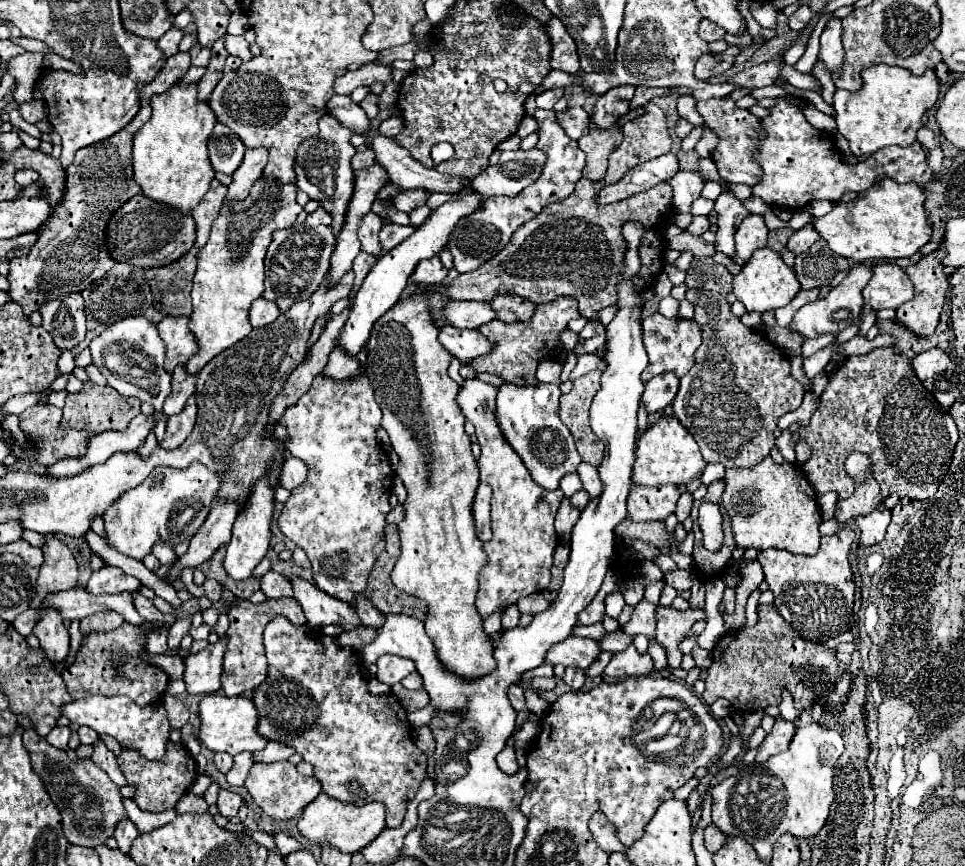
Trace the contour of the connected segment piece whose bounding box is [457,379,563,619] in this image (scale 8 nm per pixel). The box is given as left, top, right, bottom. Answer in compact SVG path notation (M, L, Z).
M467 379L457 395L457 403L463 415L475 425L477 443L481 445L481 457L477 459L479 481L491 485L491 531L493 537L485 543L487 565L479 573L477 613L485 619L501 605L515 605L517 599L547 589L551 579L553 551L557 547L557 533L553 527L555 513L563 501L563 491L543 491L529 475L527 467L515 455L513 447L503 437L495 419L497 387L483 383L481 379Z

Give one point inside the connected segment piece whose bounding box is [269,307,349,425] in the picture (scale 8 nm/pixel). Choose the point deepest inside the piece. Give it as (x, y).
(298, 384)

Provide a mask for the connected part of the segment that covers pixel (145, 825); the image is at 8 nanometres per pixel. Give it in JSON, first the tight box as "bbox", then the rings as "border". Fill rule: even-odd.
{"bbox":[123,799,177,833],"border":[[[125,799],[123,805],[125,805],[125,809],[127,809],[129,819],[131,819],[131,821],[135,823],[135,827],[139,829],[139,833],[149,833],[149,831],[153,831],[153,829],[169,823],[173,817],[177,817],[177,812],[174,808],[167,809],[167,811],[163,811],[163,813],[145,813],[145,811],[141,811],[141,809],[133,803],[133,799]]]}

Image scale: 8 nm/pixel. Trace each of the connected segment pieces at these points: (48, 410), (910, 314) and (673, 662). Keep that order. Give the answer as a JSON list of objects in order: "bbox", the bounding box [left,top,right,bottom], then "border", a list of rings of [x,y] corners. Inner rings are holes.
[{"bbox":[19,405,91,467],"border":[[[35,405],[27,411],[23,411],[19,415],[19,427],[21,431],[27,435],[27,439],[33,443],[35,447],[35,459],[49,467],[51,463],[57,463],[61,459],[77,459],[77,457],[83,457],[87,453],[87,443],[91,439],[91,433],[89,431],[75,431],[75,429],[63,429],[61,427],[61,415],[59,415],[59,409],[53,407],[53,405]]]},{"bbox":[897,253,949,335],"border":[[[931,253],[927,257],[923,257],[919,263],[911,265],[905,269],[907,275],[913,279],[915,285],[915,297],[907,303],[903,303],[903,307],[897,309],[897,323],[905,325],[909,331],[913,331],[915,335],[931,335],[935,331],[935,327],[939,325],[939,315],[945,303],[945,295],[949,289],[949,281],[947,275],[943,273],[943,265],[941,265],[941,257],[937,253]]]},{"bbox":[655,607,705,669],"border":[[[673,607],[657,609],[655,641],[661,647],[665,647],[669,667],[677,669],[677,663],[681,663],[681,657],[683,657],[679,643],[691,633],[691,625],[703,617],[705,617],[703,609],[687,609],[687,611],[675,611]]]}]

